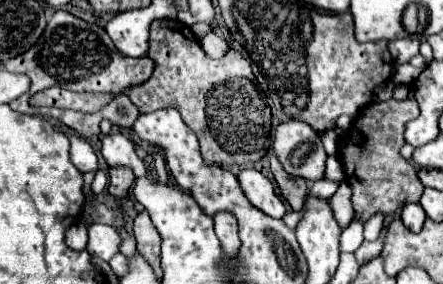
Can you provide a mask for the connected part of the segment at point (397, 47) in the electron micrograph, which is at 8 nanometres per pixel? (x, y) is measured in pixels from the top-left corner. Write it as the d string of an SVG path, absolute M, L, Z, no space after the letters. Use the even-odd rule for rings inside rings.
M394 39L388 43L388 49L396 63L408 63L414 55L418 55L420 39Z

